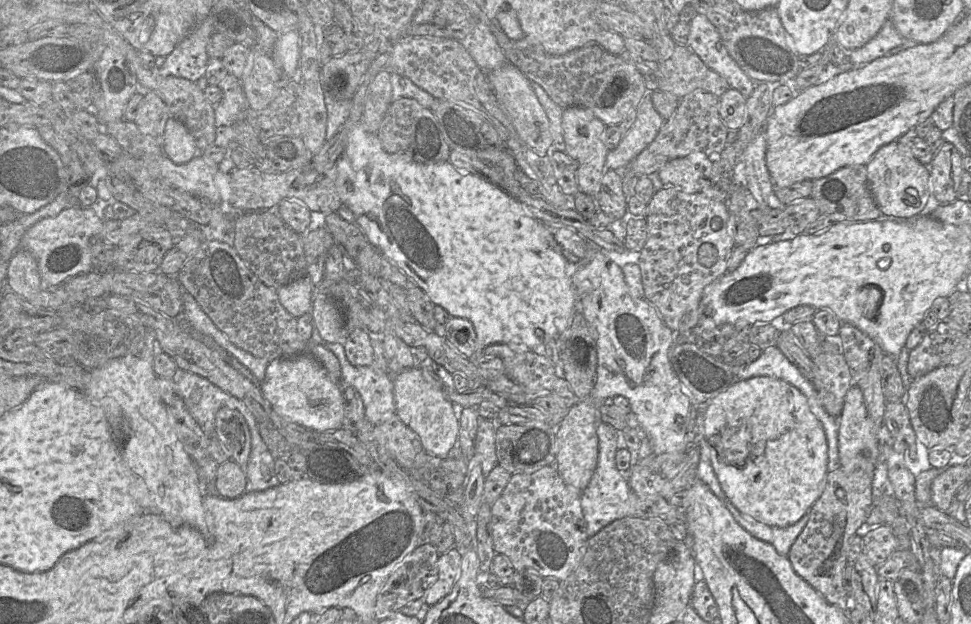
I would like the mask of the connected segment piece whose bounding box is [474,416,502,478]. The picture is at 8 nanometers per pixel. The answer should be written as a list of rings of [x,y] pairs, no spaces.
[[[479,417],[479,427],[476,433],[474,456],[477,456],[482,475],[486,478],[491,470],[498,465],[495,452],[496,429],[502,424],[496,424]]]

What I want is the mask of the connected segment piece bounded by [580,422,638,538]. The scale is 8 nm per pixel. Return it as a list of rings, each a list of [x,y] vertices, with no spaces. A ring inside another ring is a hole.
[[[598,422],[597,436],[599,441],[597,466],[589,484],[580,493],[581,508],[589,538],[617,519],[635,516],[638,510],[638,496],[631,490],[626,476],[620,473],[615,464],[616,451],[619,448],[626,448],[622,431],[614,429],[605,422]]]

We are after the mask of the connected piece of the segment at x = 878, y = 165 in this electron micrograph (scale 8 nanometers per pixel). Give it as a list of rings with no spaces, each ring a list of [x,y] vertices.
[[[892,142],[879,148],[866,164],[870,191],[878,205],[882,217],[886,219],[910,219],[922,214],[926,207],[930,190],[930,171],[913,157],[899,142]]]

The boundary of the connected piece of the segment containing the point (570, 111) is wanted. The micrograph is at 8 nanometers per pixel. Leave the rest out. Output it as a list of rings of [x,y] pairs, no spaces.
[[[572,106],[563,110],[562,129],[565,152],[577,164],[576,174],[580,190],[596,197],[606,170],[606,156],[609,151],[603,142],[606,125],[587,108]]]

